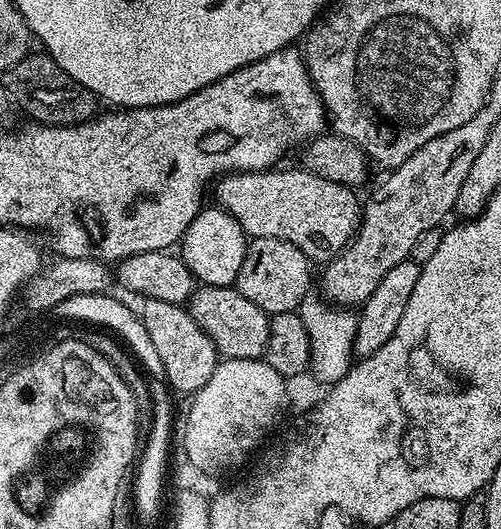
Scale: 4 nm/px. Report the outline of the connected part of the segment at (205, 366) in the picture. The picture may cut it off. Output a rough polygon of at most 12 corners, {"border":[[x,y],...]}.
{"border":[[147,298],[138,314],[167,384],[195,395],[214,343],[184,305]]}

